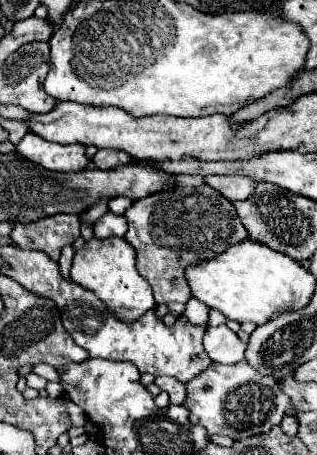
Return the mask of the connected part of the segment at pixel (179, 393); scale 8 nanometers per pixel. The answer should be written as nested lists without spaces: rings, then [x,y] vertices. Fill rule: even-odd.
[[[163,375],[163,377],[157,377],[155,383],[157,383],[163,391],[167,391],[167,393],[171,395],[171,403],[181,405],[181,403],[185,401],[185,397],[187,397],[187,389],[185,389],[185,385],[179,383],[177,379],[171,379],[171,377]]]

